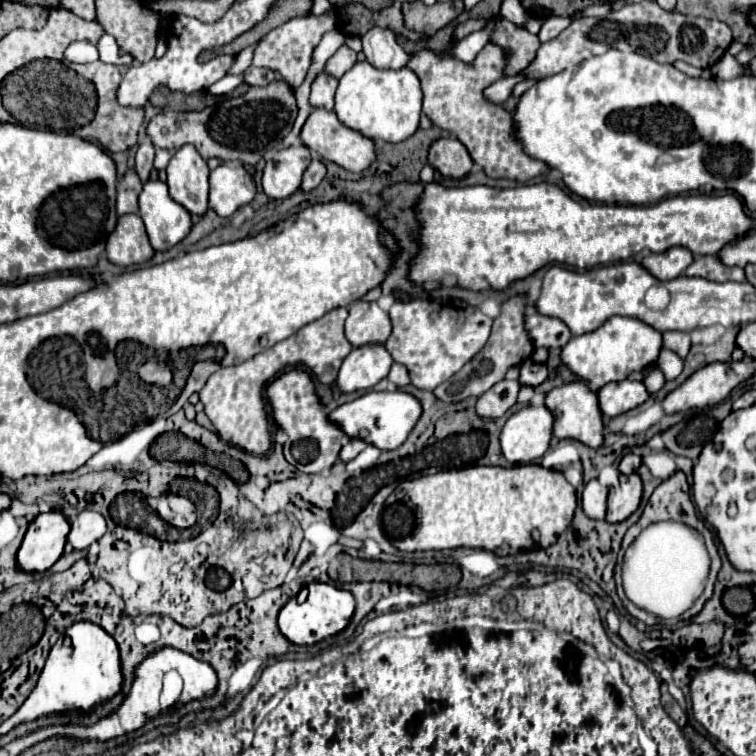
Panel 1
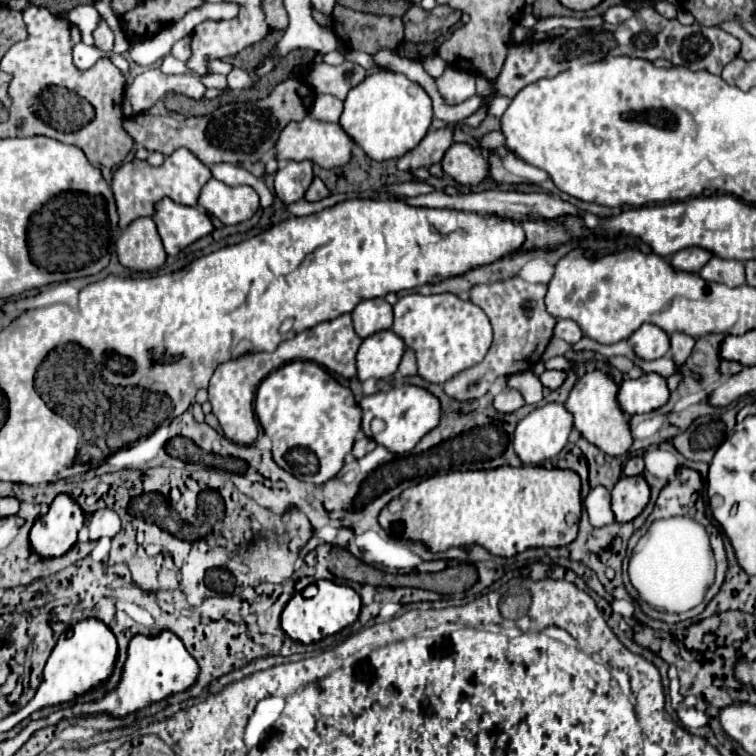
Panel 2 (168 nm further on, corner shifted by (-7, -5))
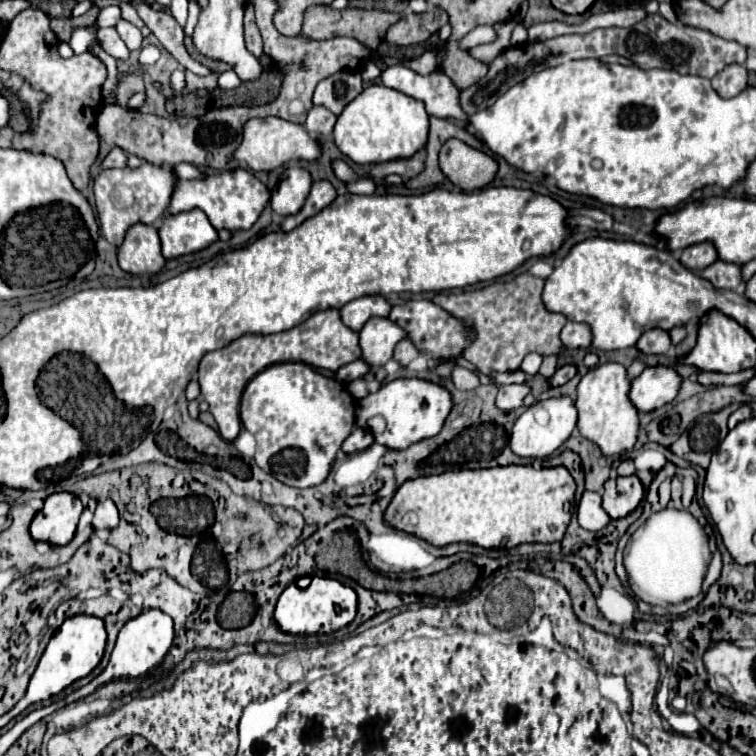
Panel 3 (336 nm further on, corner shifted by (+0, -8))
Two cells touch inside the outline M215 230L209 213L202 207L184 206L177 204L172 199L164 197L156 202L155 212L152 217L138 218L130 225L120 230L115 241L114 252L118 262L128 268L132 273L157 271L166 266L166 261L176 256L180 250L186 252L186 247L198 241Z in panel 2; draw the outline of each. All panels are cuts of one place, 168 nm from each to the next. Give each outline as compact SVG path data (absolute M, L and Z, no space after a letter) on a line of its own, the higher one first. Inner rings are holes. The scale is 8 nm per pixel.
M167 197L156 202L151 218L156 223L168 259L180 250L186 252L187 246L215 230L209 213L202 207L184 206Z
M151 217L138 218L120 230L115 241L118 262L132 273L157 271L169 259L163 248L156 223Z

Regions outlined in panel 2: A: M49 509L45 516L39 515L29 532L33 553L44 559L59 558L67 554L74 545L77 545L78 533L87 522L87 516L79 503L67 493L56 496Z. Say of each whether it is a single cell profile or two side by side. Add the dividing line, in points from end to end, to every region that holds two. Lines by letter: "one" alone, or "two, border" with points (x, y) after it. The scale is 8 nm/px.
A: one

